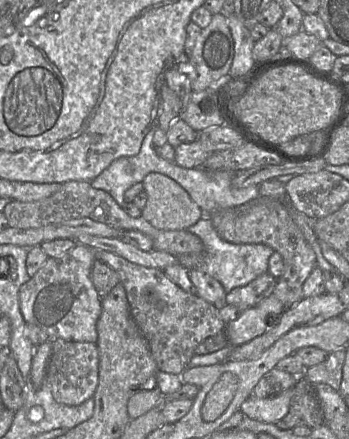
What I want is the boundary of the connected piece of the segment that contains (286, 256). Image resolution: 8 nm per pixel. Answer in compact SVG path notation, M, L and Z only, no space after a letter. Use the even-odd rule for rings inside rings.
M260 196L243 205L205 215L209 216L214 229L223 240L233 244L265 244L281 254L284 271L272 294L284 304L286 310L304 298L303 284L317 266L317 259L314 250L291 219L288 208L281 201L283 199Z

